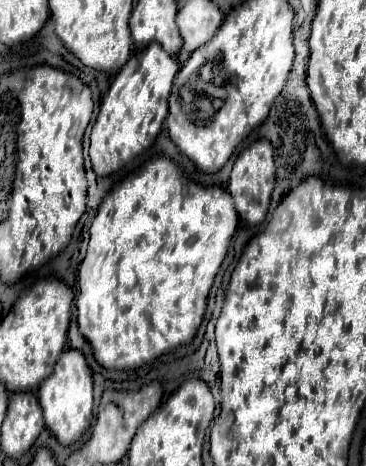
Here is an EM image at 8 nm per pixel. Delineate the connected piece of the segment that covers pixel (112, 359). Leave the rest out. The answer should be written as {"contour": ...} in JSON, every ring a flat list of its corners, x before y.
{"contour":[[167,156,151,159,109,192,91,224,87,256,77,274,79,296,75,300,79,330,103,368,135,370,195,338,209,290,237,224,233,198,225,188,187,182]]}

